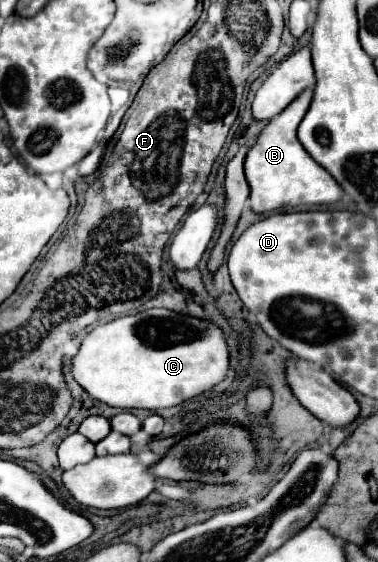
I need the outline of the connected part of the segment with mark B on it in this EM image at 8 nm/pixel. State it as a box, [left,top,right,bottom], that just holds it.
[245,91,343,213]

